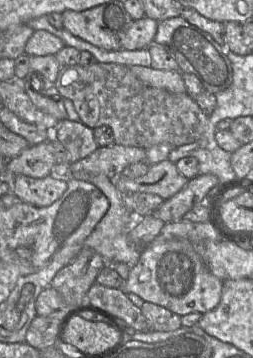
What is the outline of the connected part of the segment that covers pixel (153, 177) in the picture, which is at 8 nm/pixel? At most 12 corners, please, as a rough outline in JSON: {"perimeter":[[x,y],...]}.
{"perimeter":[[176,164],[150,165],[138,178],[120,175],[124,194],[150,193],[169,199],[188,182]]}

